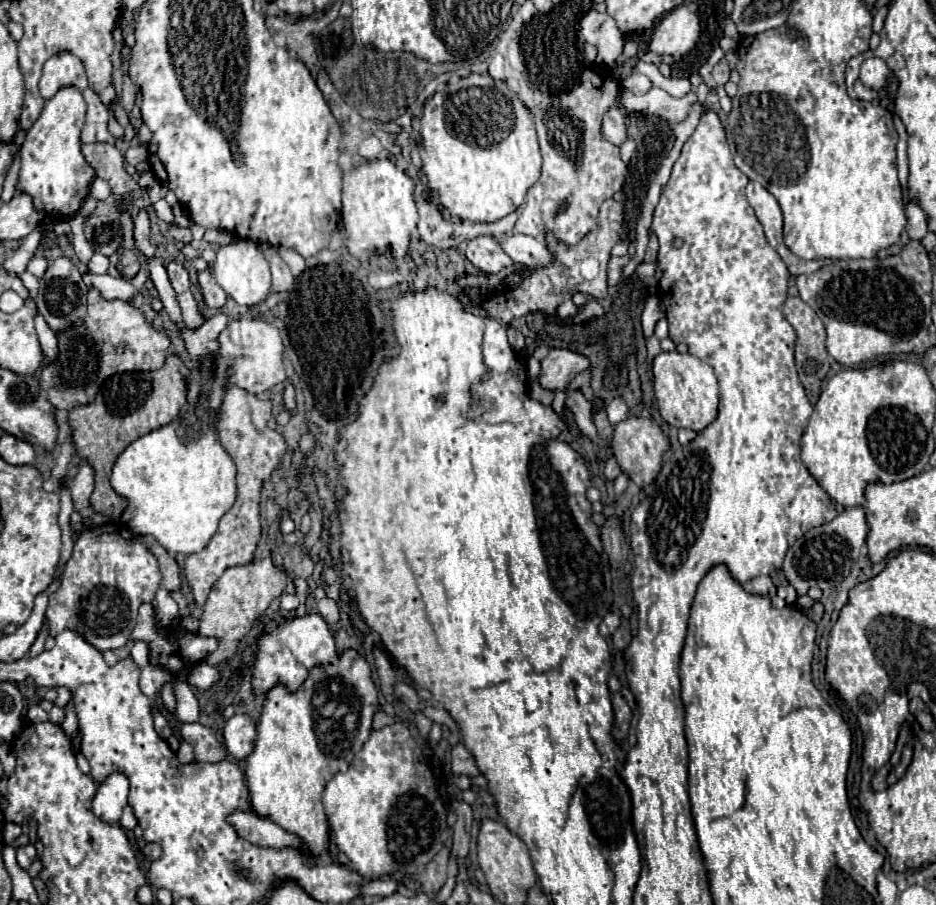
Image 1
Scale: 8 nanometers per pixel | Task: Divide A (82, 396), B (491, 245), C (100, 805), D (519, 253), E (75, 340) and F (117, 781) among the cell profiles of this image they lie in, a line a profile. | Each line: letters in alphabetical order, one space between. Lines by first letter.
A E
B
C F
D

